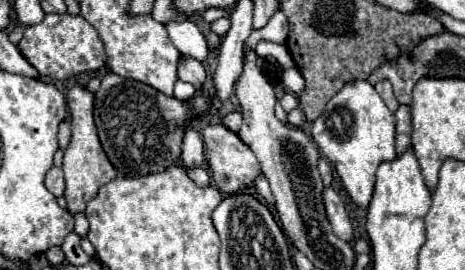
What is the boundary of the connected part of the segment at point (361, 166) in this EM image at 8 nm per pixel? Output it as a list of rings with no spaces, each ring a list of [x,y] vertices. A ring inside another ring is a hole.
[[[362,79],[346,83],[324,107],[324,113],[312,125],[312,139],[320,153],[334,163],[346,191],[360,207],[368,207],[374,193],[374,173],[382,161],[396,157],[394,151],[394,115],[384,105],[376,89]]]

